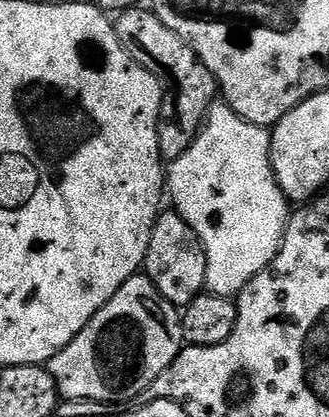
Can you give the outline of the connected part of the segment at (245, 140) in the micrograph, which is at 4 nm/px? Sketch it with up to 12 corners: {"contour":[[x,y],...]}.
{"contour":[[224,101],[167,167],[212,294],[270,263],[291,204],[270,132]]}

